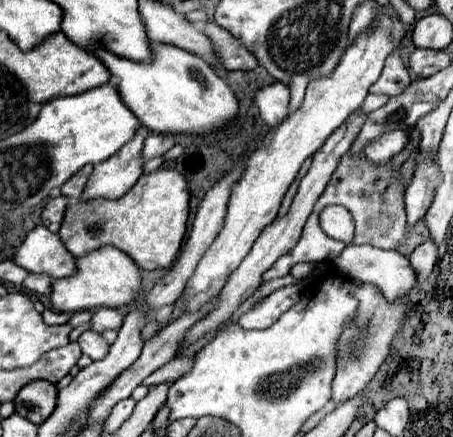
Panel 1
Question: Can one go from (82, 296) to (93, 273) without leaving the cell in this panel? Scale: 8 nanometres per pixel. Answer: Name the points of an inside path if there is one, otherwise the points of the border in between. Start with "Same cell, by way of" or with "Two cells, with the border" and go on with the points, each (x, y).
Same cell, by way of (91, 287)

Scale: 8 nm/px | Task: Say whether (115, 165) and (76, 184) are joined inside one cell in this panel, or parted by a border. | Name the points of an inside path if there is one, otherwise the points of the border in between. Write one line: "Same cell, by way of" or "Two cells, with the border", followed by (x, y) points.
Two cells, with the border (79, 200), (82, 197), (84, 188), (87, 186), (88, 178), (92, 175), (93, 165)

